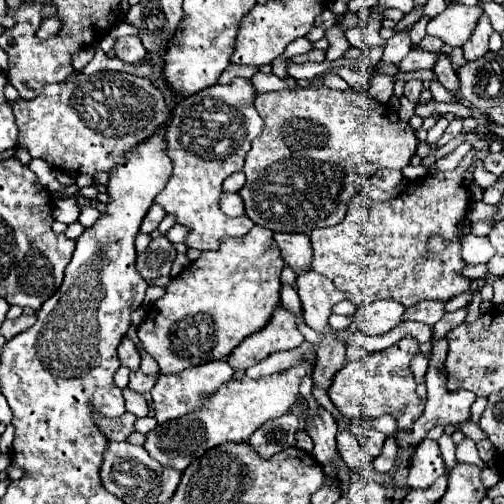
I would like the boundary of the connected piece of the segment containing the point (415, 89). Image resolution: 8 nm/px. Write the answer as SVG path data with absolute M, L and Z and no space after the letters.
M409 80L405 84L405 96L411 100L411 102L419 102L419 96L423 92L423 82L421 80Z

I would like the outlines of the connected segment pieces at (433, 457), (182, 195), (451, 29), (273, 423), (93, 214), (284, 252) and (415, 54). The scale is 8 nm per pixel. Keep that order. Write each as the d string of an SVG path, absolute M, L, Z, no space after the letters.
M425 438L423 442L417 444L415 454L411 458L407 484L411 488L427 488L443 474L445 474L445 464L443 464L439 446L435 440Z
M235 78L227 86L215 84L183 98L171 112L171 122L165 132L165 152L173 162L173 172L163 192L155 196L155 204L175 216L177 224L191 230L185 240L191 248L215 250L223 238L245 236L253 228L247 216L229 218L219 208L219 200L225 194L223 180L243 168L251 140L263 130L263 120L255 112L253 100L249 80Z
M451 4L441 14L429 20L427 34L441 38L449 46L463 46L473 28L477 26L477 20L481 18L483 10L479 6L463 6L463 4Z
M291 412L265 422L253 436L249 438L249 444L263 456L271 458L277 452L283 452L285 448L295 446L295 434L299 430L299 418Z
M86 206L81 210L78 220L85 228L89 228L95 224L95 222L100 218L100 216L101 214L96 208Z
M275 234L273 240L281 250L281 258L295 270L303 272L311 266L311 242L307 234Z
M411 50L405 56L405 60L401 60L397 64L397 68L399 68L399 72L415 72L415 70L423 70L423 68L433 68L435 58L437 58L437 54L423 52L423 50Z

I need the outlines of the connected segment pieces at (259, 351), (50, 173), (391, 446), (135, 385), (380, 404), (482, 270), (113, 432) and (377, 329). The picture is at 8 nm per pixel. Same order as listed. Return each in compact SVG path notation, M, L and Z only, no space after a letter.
M279 304L271 314L271 320L259 332L247 336L247 340L243 340L243 344L231 352L227 362L235 370L245 370L273 352L297 348L305 342L305 336L299 332L299 322L301 320L293 312Z
M33 158L31 164L29 164L29 168L37 174L39 182L43 182L43 186L49 188L49 192L61 192L65 198L69 198L69 196L73 196L73 193L79 191L77 186L71 186L71 190L69 190L69 188L63 188L63 186L57 182L57 178L55 178L55 170L53 170L45 160Z
M389 436L389 438L385 440L385 446L383 446L381 454L375 458L375 470L377 470L377 472L381 472L381 474L389 472L389 470L395 466L397 450L399 450L399 448L397 448L395 438L393 438L393 436Z
M141 370L139 372L131 372L129 376L129 390L133 392L139 392L139 394L145 394L145 392L151 392L155 384L155 376L145 376Z
M407 336L387 350L373 352L361 360L345 364L333 378L329 398L333 400L337 410L351 420L361 416L377 418L383 414L391 414L397 420L399 430L409 430L423 412L423 400L415 392L417 382L411 372L411 360L417 356L417 352L419 344Z
M473 264L473 266L465 266L463 274L465 274L467 278L471 278L471 280L481 280L481 277L486 276L487 270L487 264Z
M127 412L117 420L99 418L97 422L99 422L99 428L107 434L109 440L127 440L135 432L135 420L137 420L137 416Z
M379 300L369 304L367 308L359 308L357 316L361 320L359 330L371 336L385 334L401 322L405 308L395 300Z

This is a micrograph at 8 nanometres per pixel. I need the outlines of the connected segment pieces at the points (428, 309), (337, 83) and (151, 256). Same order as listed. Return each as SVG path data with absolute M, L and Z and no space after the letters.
M423 300L419 302L417 310L417 320L425 322L429 326L433 326L435 322L439 322L445 314L445 304L441 300Z
M330 73L330 74L322 74L322 83L325 87L334 89L334 90L347 90L350 89L349 84L344 81L339 75Z
M157 236L155 240L149 242L147 250L137 256L135 268L145 280L169 276L175 256L177 256L177 250L173 242L169 242L167 236Z

